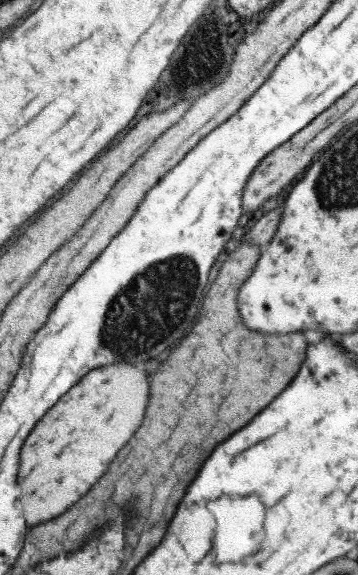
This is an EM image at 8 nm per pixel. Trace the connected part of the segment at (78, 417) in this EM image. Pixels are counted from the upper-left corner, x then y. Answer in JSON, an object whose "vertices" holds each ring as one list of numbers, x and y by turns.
{"vertices":[[118,363,87,371,56,400,52,409,48,409,48,419,46,414,42,415,34,429,31,429,32,433,28,432,18,459,18,483,22,485,20,505,26,527,44,523,64,513,74,501,78,501,98,481,98,477,102,477,118,450,127,444,138,429,148,399,148,381,144,371,138,371,138,367,142,369,138,364]]}

